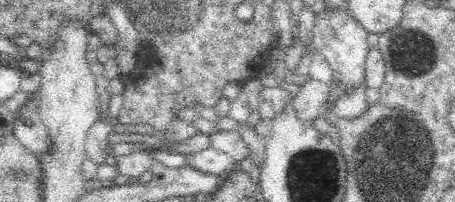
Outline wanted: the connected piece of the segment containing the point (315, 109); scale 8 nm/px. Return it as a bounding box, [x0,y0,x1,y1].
[294,76,330,120]

